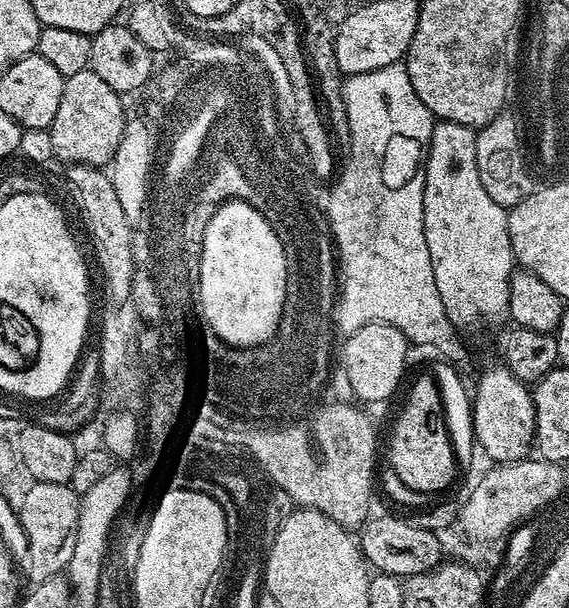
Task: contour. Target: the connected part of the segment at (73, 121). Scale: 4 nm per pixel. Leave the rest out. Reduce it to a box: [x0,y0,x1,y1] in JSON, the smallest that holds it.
[49,69,128,166]

